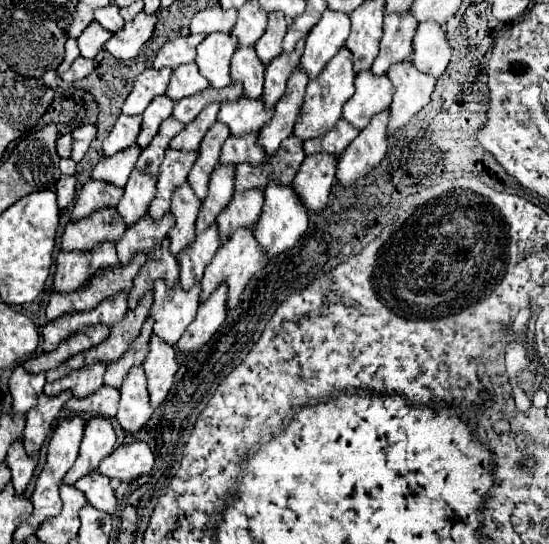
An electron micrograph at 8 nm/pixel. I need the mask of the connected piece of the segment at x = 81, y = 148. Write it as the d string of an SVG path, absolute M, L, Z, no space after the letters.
M82 125L78 129L72 131L72 137L74 137L74 145L72 145L72 159L76 163L82 161L82 157L86 155L92 139L96 137L96 125Z

